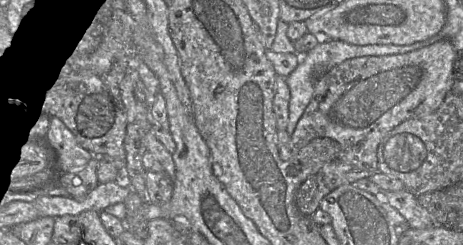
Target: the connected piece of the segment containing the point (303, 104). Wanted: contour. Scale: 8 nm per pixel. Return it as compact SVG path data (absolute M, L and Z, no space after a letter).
M437 35L427 40L415 42L411 45L354 45L341 40L331 40L327 37L322 37L320 39L320 44L318 44L308 53L300 56L299 64L285 79L290 90L289 122L286 131L290 136L293 134L297 123L311 101L312 94L315 90L318 80L333 67L352 58L404 54L430 46L436 42L438 42Z

